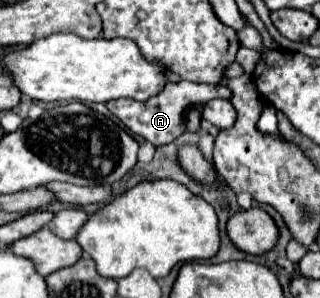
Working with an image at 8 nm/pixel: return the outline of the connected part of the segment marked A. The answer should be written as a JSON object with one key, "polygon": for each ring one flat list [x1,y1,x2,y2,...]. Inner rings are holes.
{"polygon":[[178,82,178,84,166,84,166,88,152,96,146,102,138,102,138,100,112,100,108,102,108,110,118,116,134,134,142,136,144,140,152,142,154,146,164,146,174,142,182,132,184,132,184,124,182,124,182,116,188,108,196,106,196,104,204,104,212,98,230,98,230,92,224,84,194,84,194,82]]}

